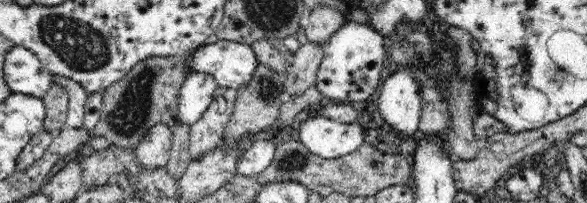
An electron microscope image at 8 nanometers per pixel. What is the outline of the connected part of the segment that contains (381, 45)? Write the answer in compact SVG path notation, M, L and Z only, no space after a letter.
M346 21L325 44L322 44L323 57L317 73L316 87L336 103L369 102L370 96L377 89L383 61L385 61L385 39L373 27Z

